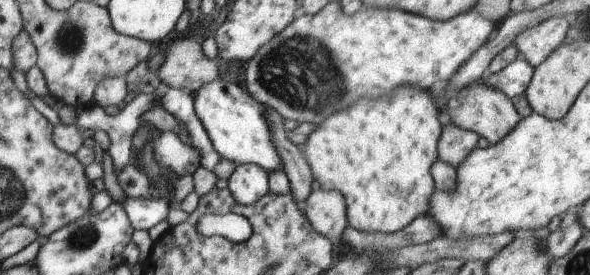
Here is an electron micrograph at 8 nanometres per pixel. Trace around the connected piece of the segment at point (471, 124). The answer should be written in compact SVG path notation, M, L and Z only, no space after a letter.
M475 81L459 91L447 101L444 108L453 123L463 129L473 131L480 137L485 137L490 144L499 143L509 131L515 129L515 125L520 121L520 115L517 113L513 102L503 91L489 87L480 81Z

